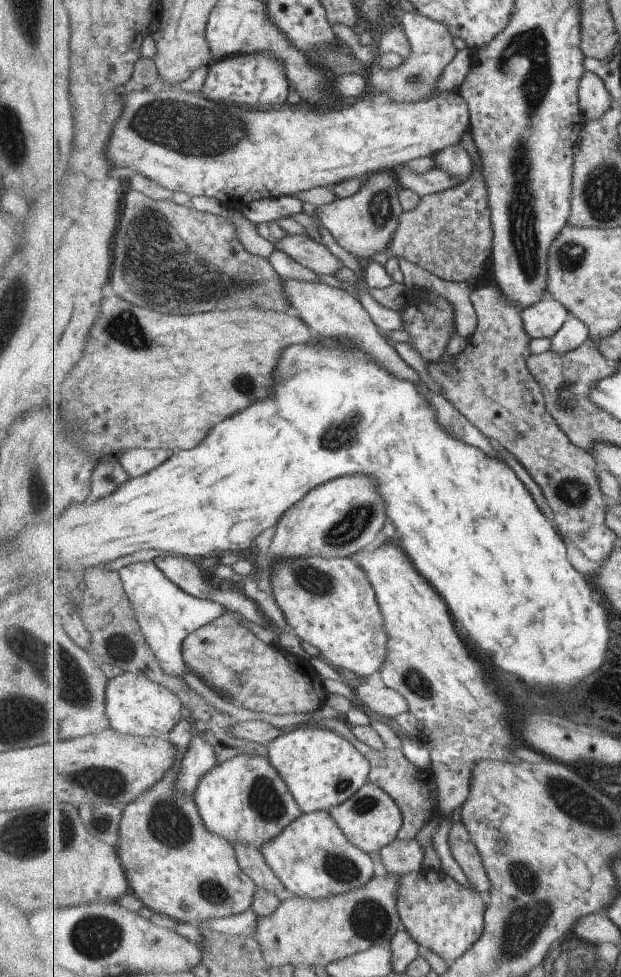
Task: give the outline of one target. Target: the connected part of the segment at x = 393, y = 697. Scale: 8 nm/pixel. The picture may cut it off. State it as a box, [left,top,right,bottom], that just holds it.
[354,682,410,718]

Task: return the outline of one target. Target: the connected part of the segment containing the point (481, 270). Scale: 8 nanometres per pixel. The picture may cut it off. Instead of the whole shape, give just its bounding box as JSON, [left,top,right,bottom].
[387,168,494,284]

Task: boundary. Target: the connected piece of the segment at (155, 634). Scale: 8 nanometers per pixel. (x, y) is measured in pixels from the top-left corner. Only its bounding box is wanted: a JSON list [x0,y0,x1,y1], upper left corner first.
[120,557,227,679]

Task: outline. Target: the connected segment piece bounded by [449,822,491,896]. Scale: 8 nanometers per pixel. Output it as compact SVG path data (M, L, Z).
M455 822L455 826L451 828L449 834L449 844L451 844L451 852L457 860L459 866L467 880L477 886L480 893L485 895L491 890L491 880L486 872L486 866L483 863L479 850L475 848L473 840L467 827L461 822Z

